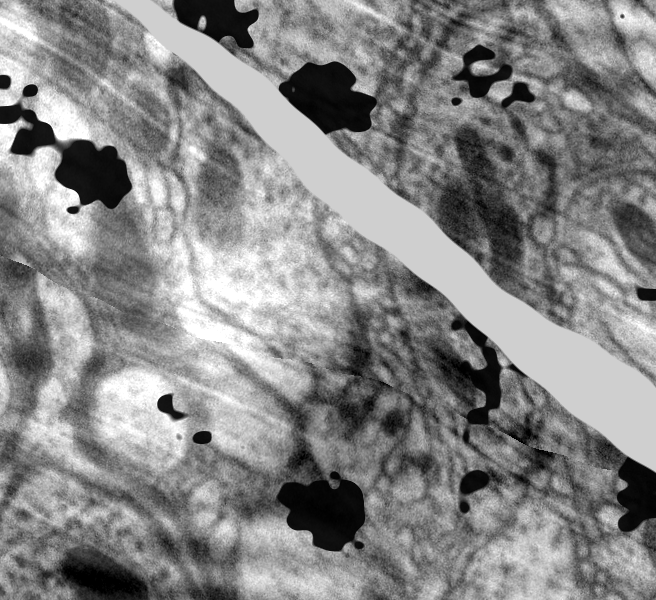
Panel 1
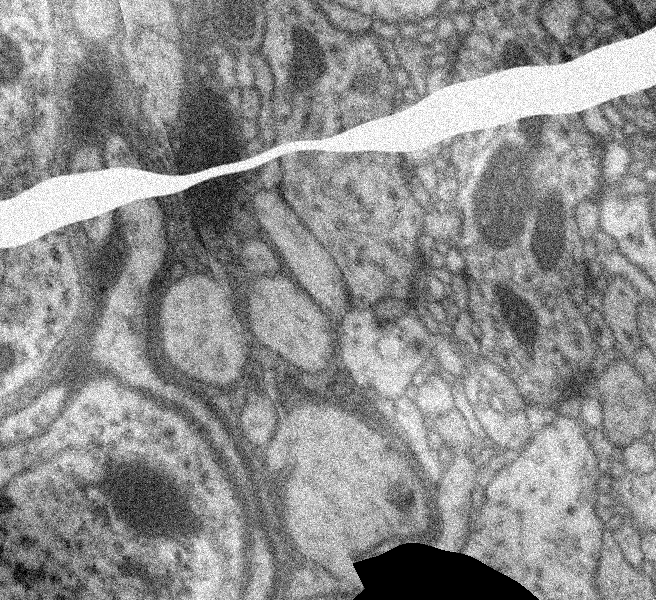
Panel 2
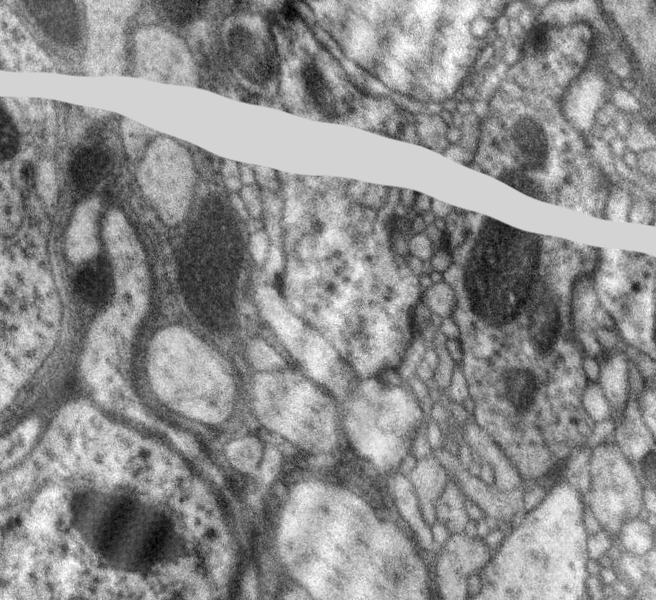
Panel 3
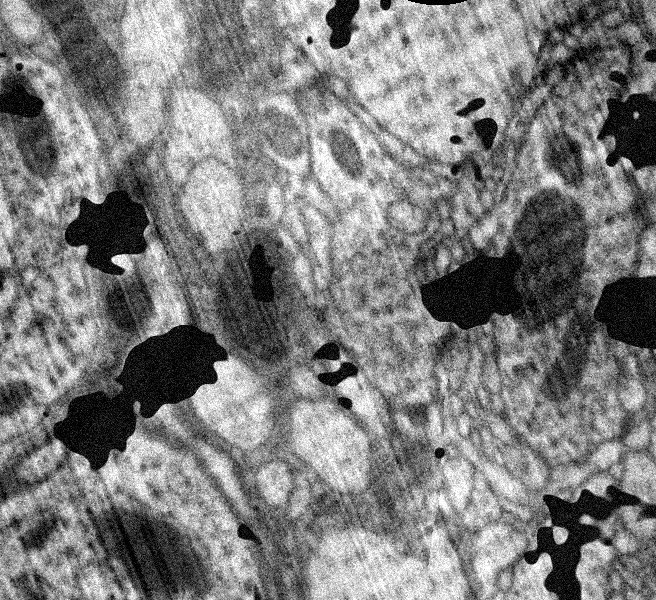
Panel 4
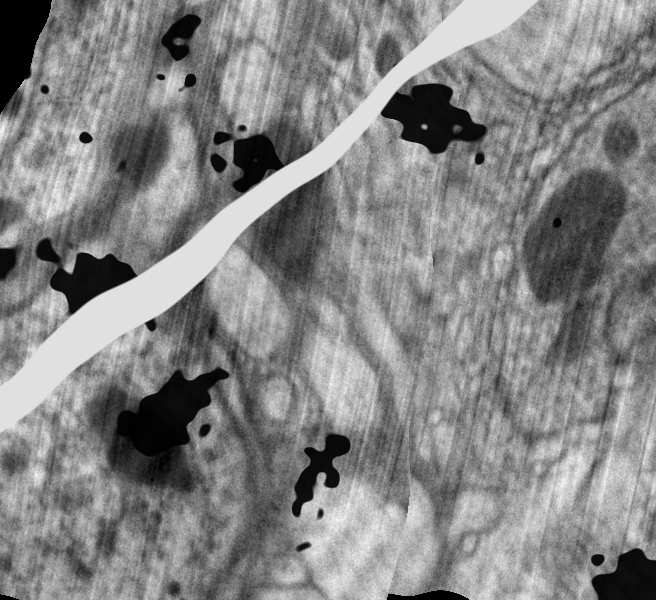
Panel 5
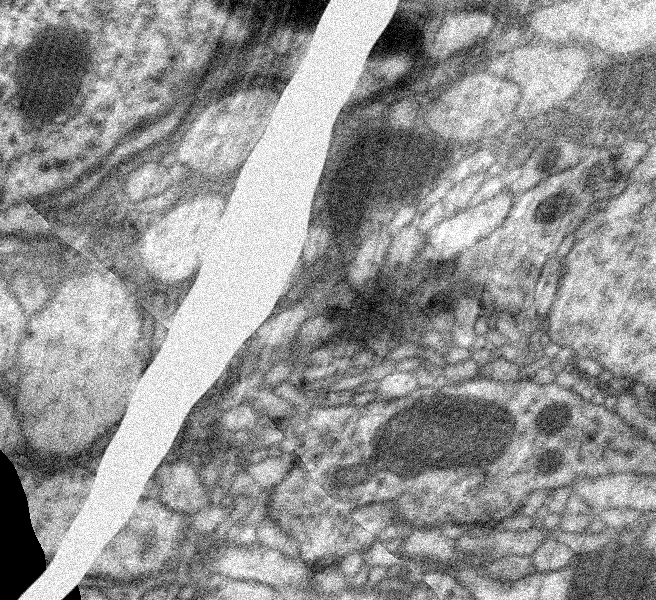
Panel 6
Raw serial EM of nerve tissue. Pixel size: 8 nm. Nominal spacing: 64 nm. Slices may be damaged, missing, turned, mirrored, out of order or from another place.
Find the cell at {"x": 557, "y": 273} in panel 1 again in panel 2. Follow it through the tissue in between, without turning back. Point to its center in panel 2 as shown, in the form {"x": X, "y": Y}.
{"x": 614, "y": 264}

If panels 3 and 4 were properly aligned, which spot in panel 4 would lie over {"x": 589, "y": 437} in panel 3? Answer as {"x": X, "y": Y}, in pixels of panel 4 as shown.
{"x": 624, "y": 431}

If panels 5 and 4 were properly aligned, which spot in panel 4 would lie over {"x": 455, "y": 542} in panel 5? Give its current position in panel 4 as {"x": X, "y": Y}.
{"x": 491, "y": 581}

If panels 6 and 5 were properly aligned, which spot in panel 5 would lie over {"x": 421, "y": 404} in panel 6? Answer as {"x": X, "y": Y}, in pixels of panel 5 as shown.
{"x": 531, "y": 245}

